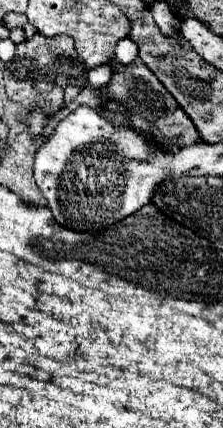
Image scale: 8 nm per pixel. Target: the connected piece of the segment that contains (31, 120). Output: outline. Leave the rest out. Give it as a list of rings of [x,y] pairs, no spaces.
[[[33,111],[33,113],[29,113],[29,115],[27,115],[25,123],[29,125],[29,129],[31,129],[31,135],[33,135],[33,137],[37,137],[37,135],[43,135],[43,125],[45,125],[47,117],[49,117],[49,115],[45,115],[45,113],[39,113],[39,111]]]

